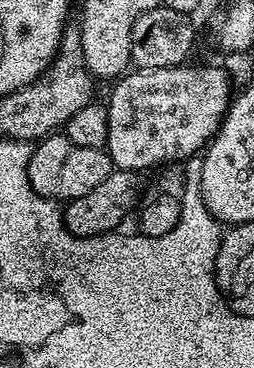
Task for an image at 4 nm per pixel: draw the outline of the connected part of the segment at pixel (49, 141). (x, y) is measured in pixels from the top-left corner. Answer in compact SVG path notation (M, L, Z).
M52 133L32 150L27 176L32 189L39 195L56 201L70 201L85 197L85 193L89 193L89 189L94 189L96 185L101 185L101 181L105 181L112 170L111 157L104 148L87 149L75 145L67 139L66 134Z

